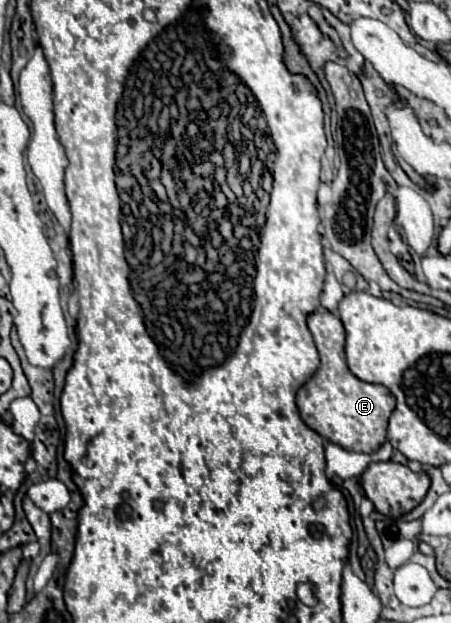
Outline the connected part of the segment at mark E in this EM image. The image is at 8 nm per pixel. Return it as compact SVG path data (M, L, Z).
M318 310L308 316L308 328L320 352L320 368L296 394L302 420L322 438L342 446L344 450L364 454L376 452L386 442L388 420L396 408L396 398L388 388L362 382L348 370L344 354L346 332L340 318L332 316L326 310Z

